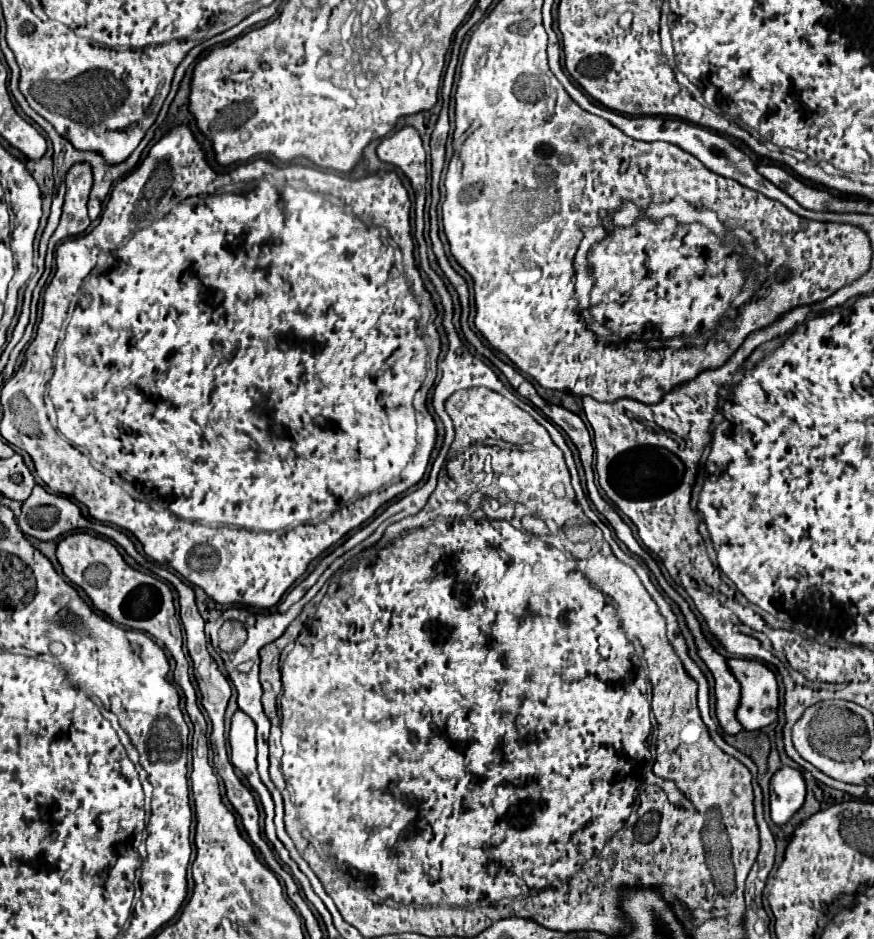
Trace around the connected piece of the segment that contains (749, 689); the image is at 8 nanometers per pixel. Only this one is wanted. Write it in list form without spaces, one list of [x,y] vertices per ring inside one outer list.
[[[731,658],[729,668],[741,682],[741,706],[737,710],[737,720],[743,724],[743,728],[761,730],[777,722],[777,676],[757,660]]]

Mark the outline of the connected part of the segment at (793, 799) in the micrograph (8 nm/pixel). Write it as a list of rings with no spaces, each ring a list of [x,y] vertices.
[[[783,766],[771,780],[771,818],[785,826],[805,802],[805,782],[799,770]]]

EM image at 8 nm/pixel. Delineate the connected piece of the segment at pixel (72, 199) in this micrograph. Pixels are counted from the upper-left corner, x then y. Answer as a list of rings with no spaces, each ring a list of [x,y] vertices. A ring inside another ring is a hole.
[[[87,162],[73,164],[65,174],[65,184],[67,184],[67,194],[63,204],[63,216],[55,234],[51,236],[53,246],[57,246],[61,240],[69,236],[83,234],[91,224],[87,216],[87,200],[93,186],[91,166]]]

